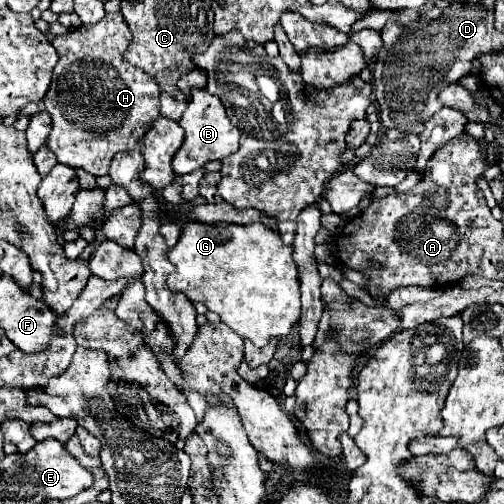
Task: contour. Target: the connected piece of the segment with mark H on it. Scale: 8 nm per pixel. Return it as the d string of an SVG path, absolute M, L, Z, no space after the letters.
M106 14L98 24L82 24L76 30L70 30L64 36L54 38L54 48L60 56L52 82L42 98L46 112L52 116L52 132L48 136L50 150L58 156L58 160L70 168L84 168L92 176L106 176L108 166L114 154L132 152L142 148L142 136L156 116L160 116L160 88L158 84L142 70L124 62L122 52L130 44L130 28L124 22L122 14Z

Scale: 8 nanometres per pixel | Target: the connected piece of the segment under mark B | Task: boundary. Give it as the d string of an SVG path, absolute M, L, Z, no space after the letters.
M194 88L192 90L192 100L188 102L188 108L186 108L184 116L180 118L180 124L182 124L182 120L184 120L186 138L184 138L184 144L180 146L180 150L172 158L172 170L178 176L184 176L192 170L198 170L210 160L222 160L224 156L238 150L240 130L228 120L224 104L220 102L220 98L208 94L204 88Z

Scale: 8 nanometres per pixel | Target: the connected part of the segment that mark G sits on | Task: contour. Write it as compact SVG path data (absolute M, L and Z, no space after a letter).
M262 222L240 224L182 224L182 236L178 244L168 252L168 260L174 264L174 272L168 284L174 292L182 292L192 302L202 302L210 312L216 312L224 324L228 324L238 336L252 340L256 346L266 346L270 338L286 336L300 320L300 278L294 264L294 248L284 244L280 234Z

